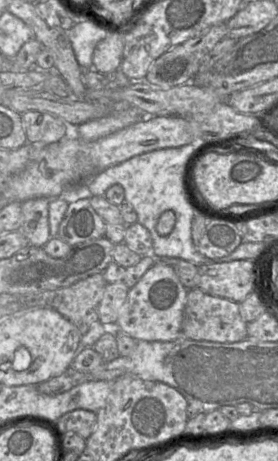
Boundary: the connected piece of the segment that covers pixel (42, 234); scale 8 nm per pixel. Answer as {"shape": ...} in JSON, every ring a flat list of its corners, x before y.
{"shape":[[35,198,22,202,22,224,19,231,31,246,44,247,49,241,49,201]]}

